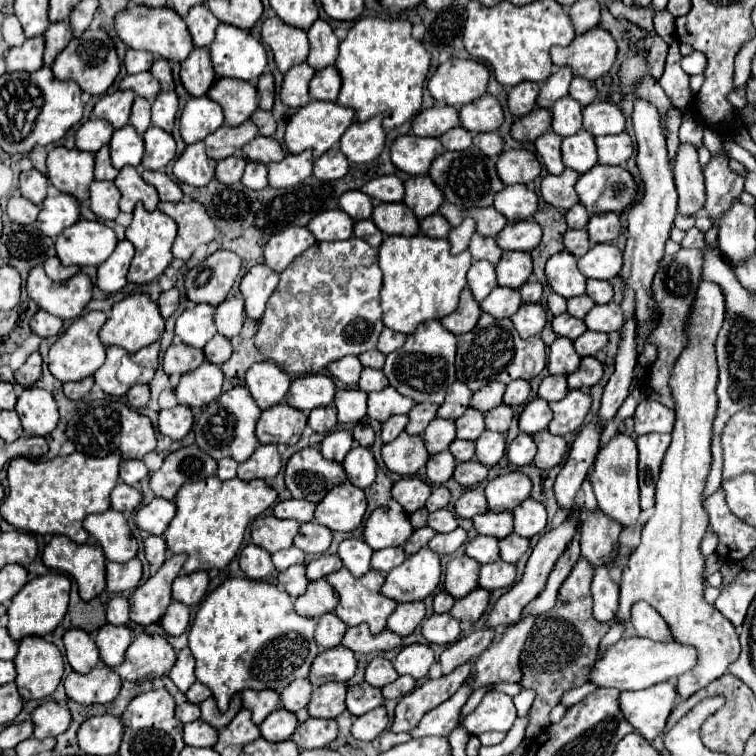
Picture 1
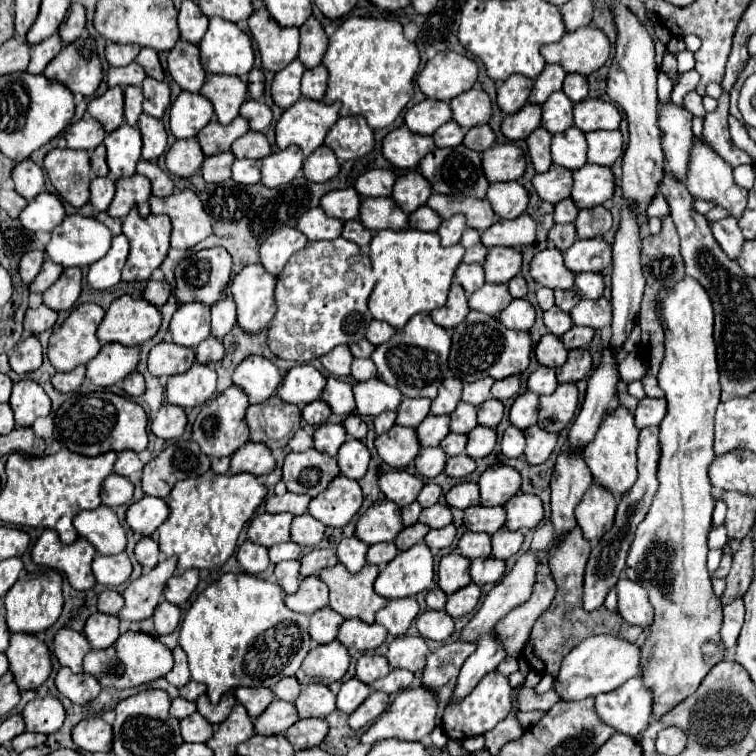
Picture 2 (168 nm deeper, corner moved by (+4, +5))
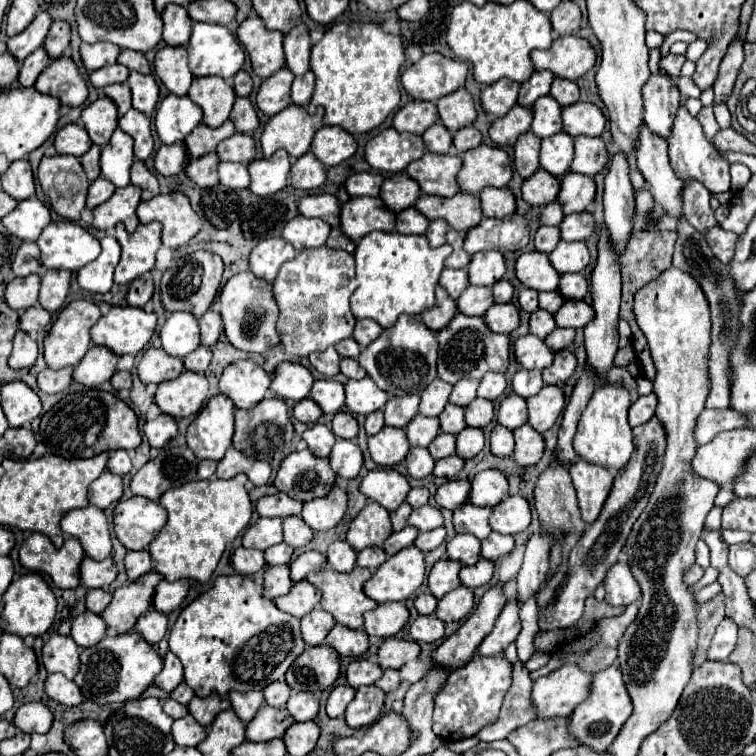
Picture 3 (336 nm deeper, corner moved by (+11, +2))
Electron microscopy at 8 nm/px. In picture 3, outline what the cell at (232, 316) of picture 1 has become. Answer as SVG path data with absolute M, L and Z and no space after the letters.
M208 310L202 318L200 318L200 338L202 338L202 346L210 348L216 344L218 336L222 332L222 318L216 310Z

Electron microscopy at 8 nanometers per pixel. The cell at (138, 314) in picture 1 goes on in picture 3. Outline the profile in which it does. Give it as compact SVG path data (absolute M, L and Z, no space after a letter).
M114 306L90 330L90 338L98 346L106 346L118 356L136 356L152 338L156 314L134 306Z

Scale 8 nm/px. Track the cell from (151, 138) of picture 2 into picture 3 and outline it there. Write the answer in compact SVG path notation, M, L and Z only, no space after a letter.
M130 108L120 118L120 128L134 138L134 154L140 160L146 160L152 154L152 152L148 152L148 134L152 134L150 120L144 114L140 114L134 108Z

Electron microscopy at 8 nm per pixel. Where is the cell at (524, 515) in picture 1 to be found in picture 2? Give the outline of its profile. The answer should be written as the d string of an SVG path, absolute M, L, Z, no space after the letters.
M515 495L511 501L505 505L507 511L507 521L505 527L511 531L521 531L527 533L529 529L537 527L537 523L543 519L543 503L537 495Z

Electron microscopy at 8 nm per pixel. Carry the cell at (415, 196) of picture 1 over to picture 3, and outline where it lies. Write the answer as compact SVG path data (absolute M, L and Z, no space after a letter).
M406 172L386 178L382 184L382 190L380 190L380 198L384 200L384 204L388 208L392 208L392 212L396 212L396 214L400 210L414 206L418 196L420 196L420 186L416 184L416 180L406 176Z

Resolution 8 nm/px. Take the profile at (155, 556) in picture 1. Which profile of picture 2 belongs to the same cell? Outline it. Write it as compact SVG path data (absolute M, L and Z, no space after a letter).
M141 537L141 541L135 547L135 557L143 565L145 571L153 569L159 563L159 545L153 537Z

